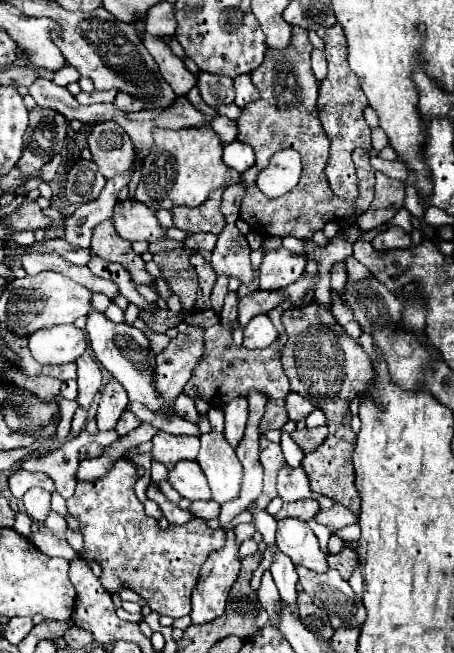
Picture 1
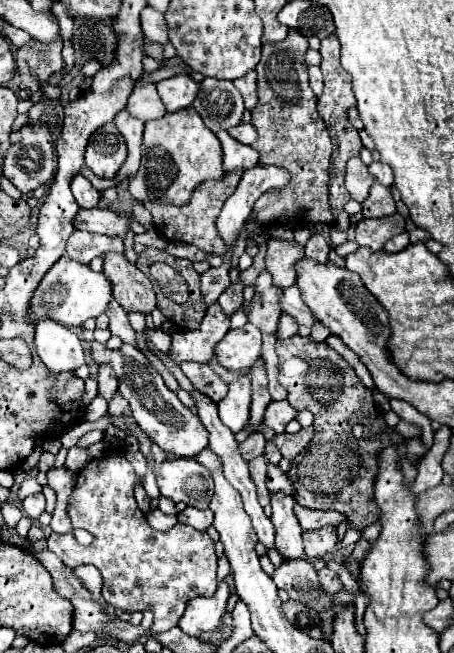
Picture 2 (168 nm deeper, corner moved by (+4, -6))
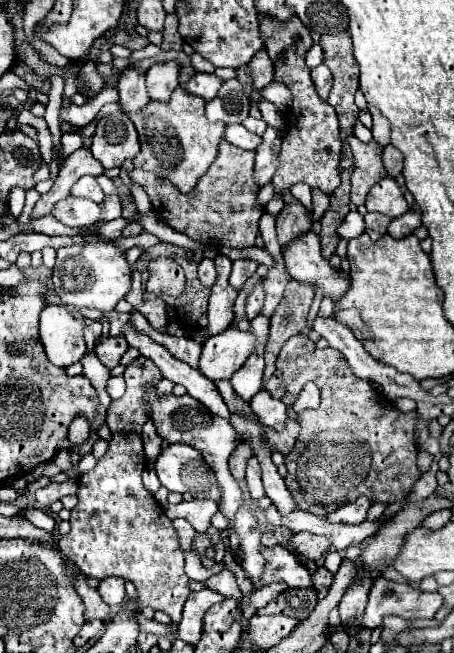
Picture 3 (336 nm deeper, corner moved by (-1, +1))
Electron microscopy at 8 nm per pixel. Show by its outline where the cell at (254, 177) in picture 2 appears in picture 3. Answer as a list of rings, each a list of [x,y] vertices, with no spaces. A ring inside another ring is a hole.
[[[266,128],[262,134],[262,144],[256,148],[256,166],[254,166],[254,178],[260,186],[268,184],[278,168],[278,152],[280,152],[280,134],[274,128]]]

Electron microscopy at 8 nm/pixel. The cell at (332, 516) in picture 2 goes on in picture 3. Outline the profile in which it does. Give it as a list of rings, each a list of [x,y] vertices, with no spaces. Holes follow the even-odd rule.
[[[360,496],[356,502],[346,504],[342,508],[338,508],[332,514],[326,514],[326,520],[330,520],[332,524],[336,522],[344,522],[344,524],[362,524],[366,520],[368,508],[372,506],[372,502],[366,496]]]

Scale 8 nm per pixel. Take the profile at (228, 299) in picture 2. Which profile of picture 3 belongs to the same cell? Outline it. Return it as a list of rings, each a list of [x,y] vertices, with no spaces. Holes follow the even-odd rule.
[[[240,258],[240,260],[234,260],[234,266],[232,266],[232,274],[230,274],[230,284],[240,290],[244,286],[244,282],[256,272],[258,268],[258,262],[254,260],[246,260],[246,258]]]

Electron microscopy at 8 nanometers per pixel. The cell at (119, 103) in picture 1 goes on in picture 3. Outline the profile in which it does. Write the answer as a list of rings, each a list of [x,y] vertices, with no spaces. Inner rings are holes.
[[[170,60],[170,62],[158,62],[152,64],[146,72],[146,86],[148,94],[152,100],[166,102],[174,88],[178,86],[178,74],[180,74],[180,62]]]

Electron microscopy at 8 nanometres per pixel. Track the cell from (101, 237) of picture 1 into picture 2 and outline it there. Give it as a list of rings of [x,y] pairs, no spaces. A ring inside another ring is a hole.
[[[103,253],[103,273],[111,281],[113,297],[125,311],[151,313],[155,309],[155,291],[145,273],[125,259],[123,253]]]

